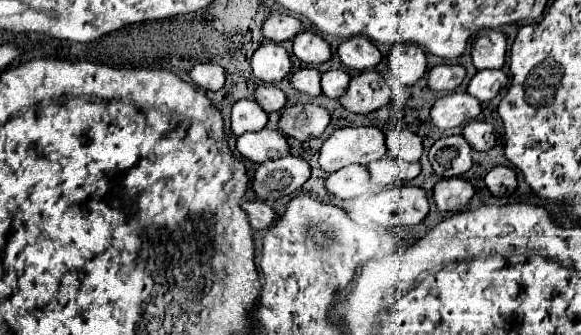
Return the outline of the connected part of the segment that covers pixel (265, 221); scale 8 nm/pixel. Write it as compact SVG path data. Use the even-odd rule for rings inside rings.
M255 200L255 202L245 202L245 204L243 204L243 210L247 212L253 230L267 230L267 228L273 226L273 222L277 220L275 210L273 210L269 204L259 202L259 200Z

